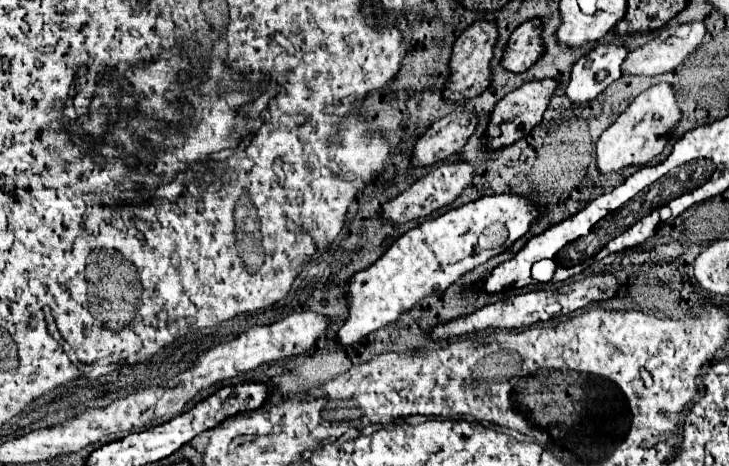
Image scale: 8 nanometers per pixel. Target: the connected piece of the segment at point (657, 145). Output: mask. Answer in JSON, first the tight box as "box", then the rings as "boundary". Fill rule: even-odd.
{"box":[596,83,682,173],"boundary":[[[658,83],[650,89],[642,91],[630,107],[602,133],[602,137],[596,143],[596,155],[598,155],[598,169],[602,173],[614,173],[628,165],[646,165],[656,155],[660,155],[674,133],[682,113],[676,103],[676,95],[670,83]]]}

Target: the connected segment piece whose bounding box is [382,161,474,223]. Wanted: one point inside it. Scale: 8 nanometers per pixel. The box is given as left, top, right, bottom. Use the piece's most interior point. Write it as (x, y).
(444, 184)

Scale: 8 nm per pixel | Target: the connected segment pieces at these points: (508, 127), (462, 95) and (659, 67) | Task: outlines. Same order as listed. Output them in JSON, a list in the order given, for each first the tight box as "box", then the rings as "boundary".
[{"box":[484,79,558,149],"boundary":[[[542,79],[542,81],[530,81],[530,83],[524,83],[522,87],[518,87],[516,91],[508,93],[498,105],[496,105],[496,111],[492,113],[490,117],[490,123],[488,123],[488,131],[484,135],[484,143],[488,143],[488,149],[498,149],[498,147],[506,147],[522,137],[526,137],[540,121],[542,121],[542,115],[544,111],[548,109],[550,105],[550,99],[554,95],[558,87],[558,81],[556,79]]]},{"box":[444,21,498,101],"boundary":[[[476,21],[472,23],[454,43],[452,51],[452,63],[450,63],[450,81],[444,89],[444,97],[450,101],[466,101],[472,97],[478,97],[486,91],[492,83],[492,69],[490,61],[494,57],[494,45],[498,41],[498,27],[492,21]]]},{"box":[622,21,706,77],"boundary":[[[704,21],[666,25],[658,37],[654,37],[652,41],[648,41],[644,47],[638,47],[638,49],[634,49],[634,51],[628,53],[628,57],[626,57],[624,65],[622,65],[624,73],[654,77],[654,75],[662,75],[662,73],[674,71],[702,43],[704,35],[706,35],[706,23]]]}]

